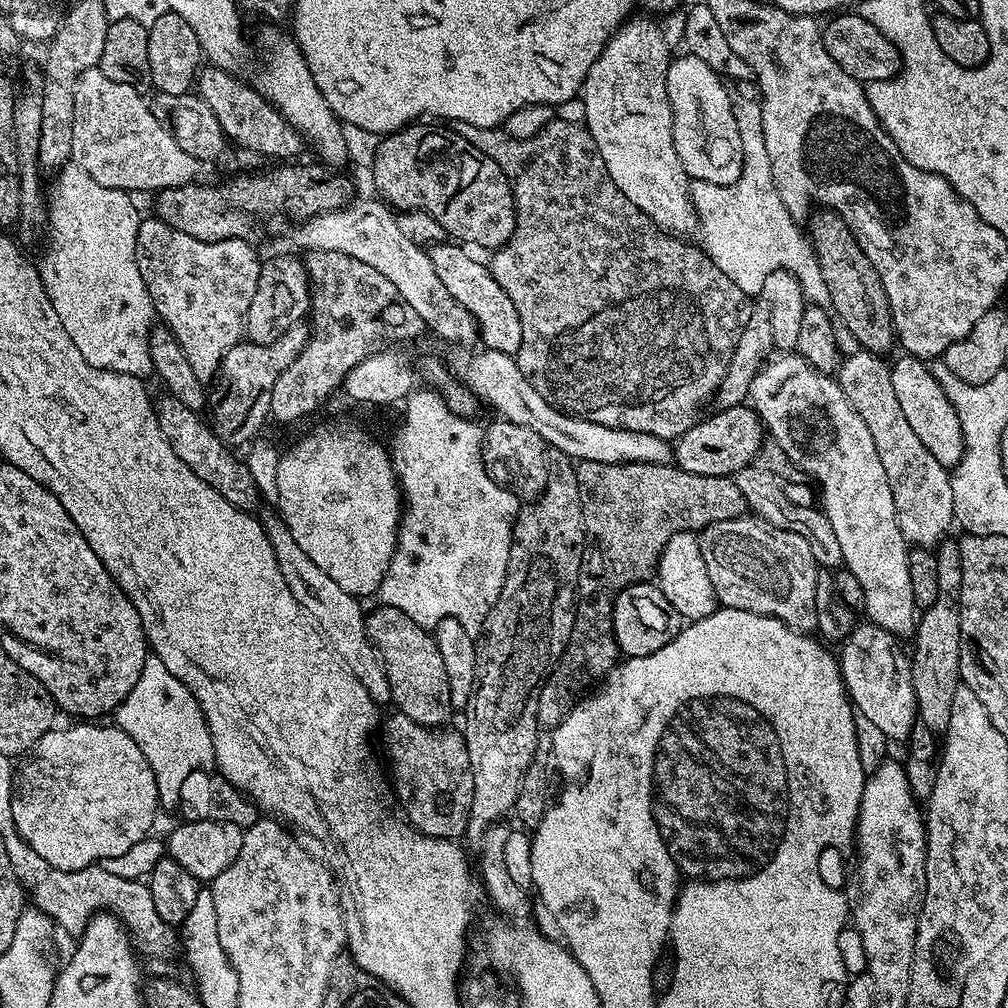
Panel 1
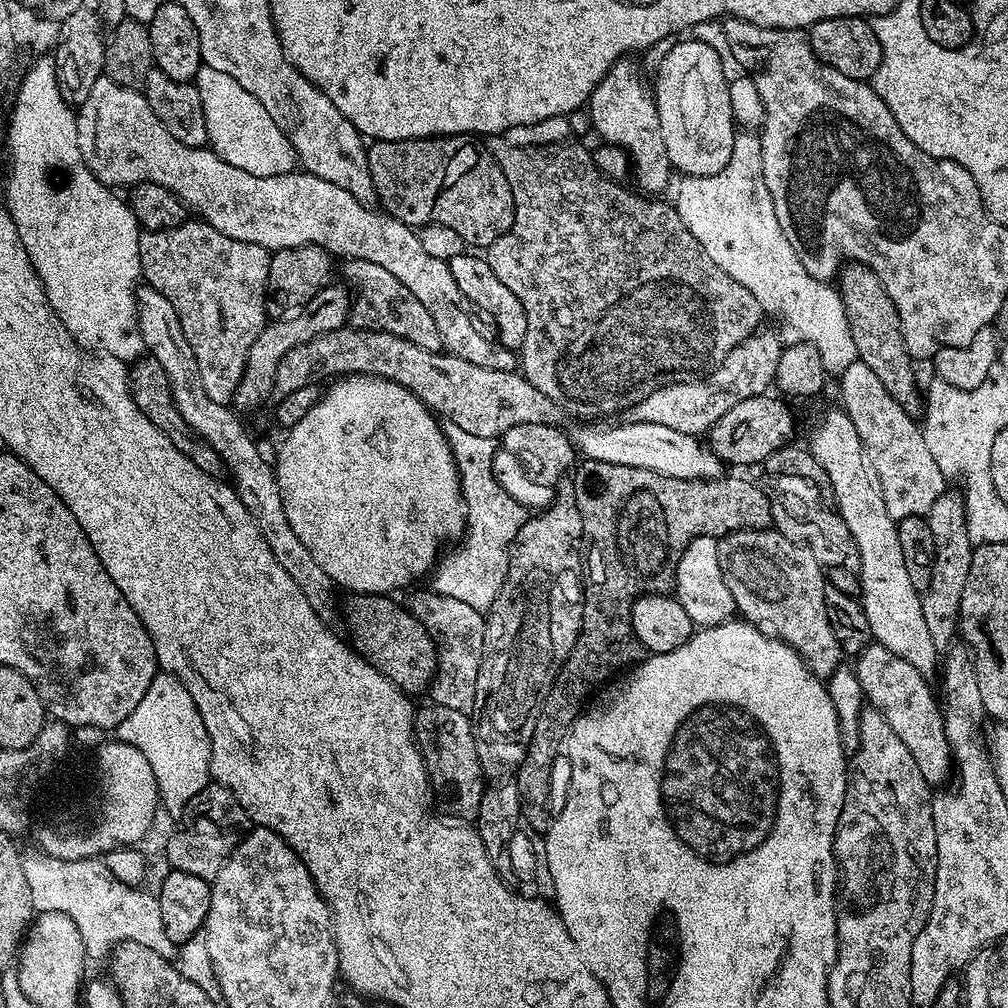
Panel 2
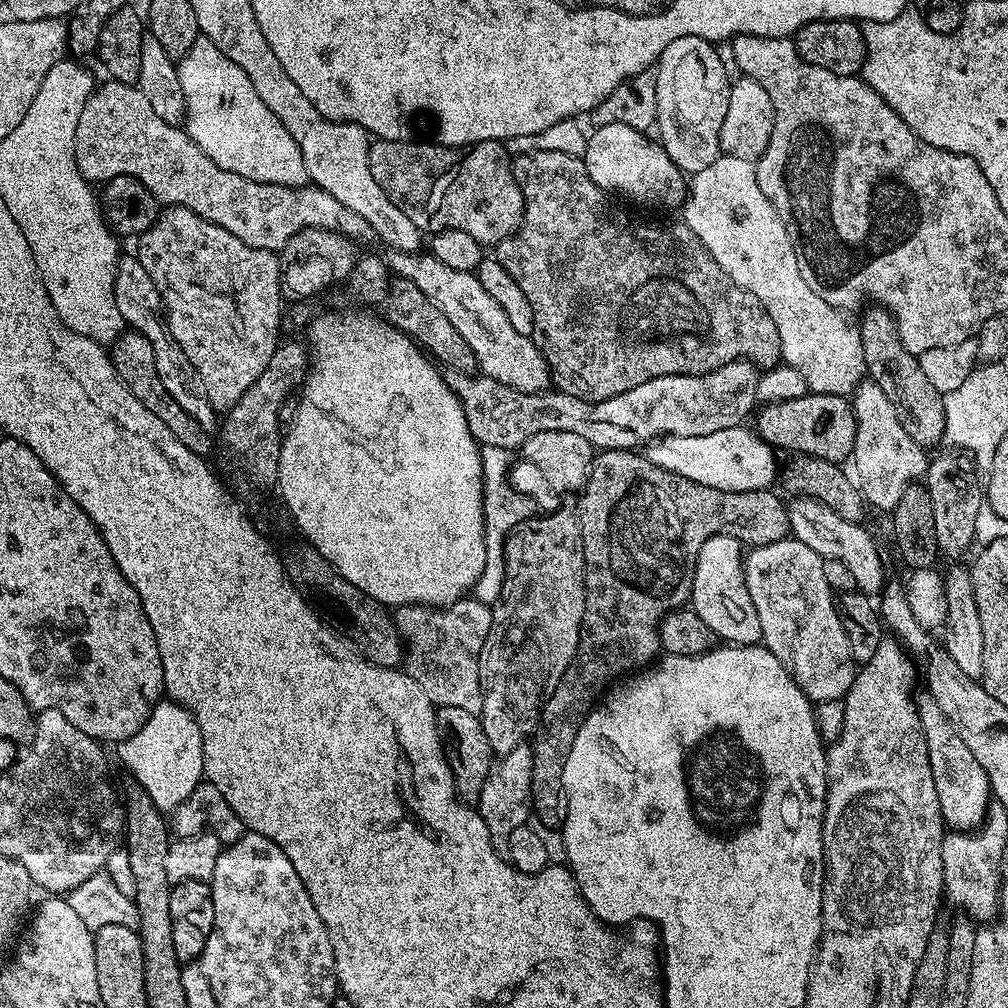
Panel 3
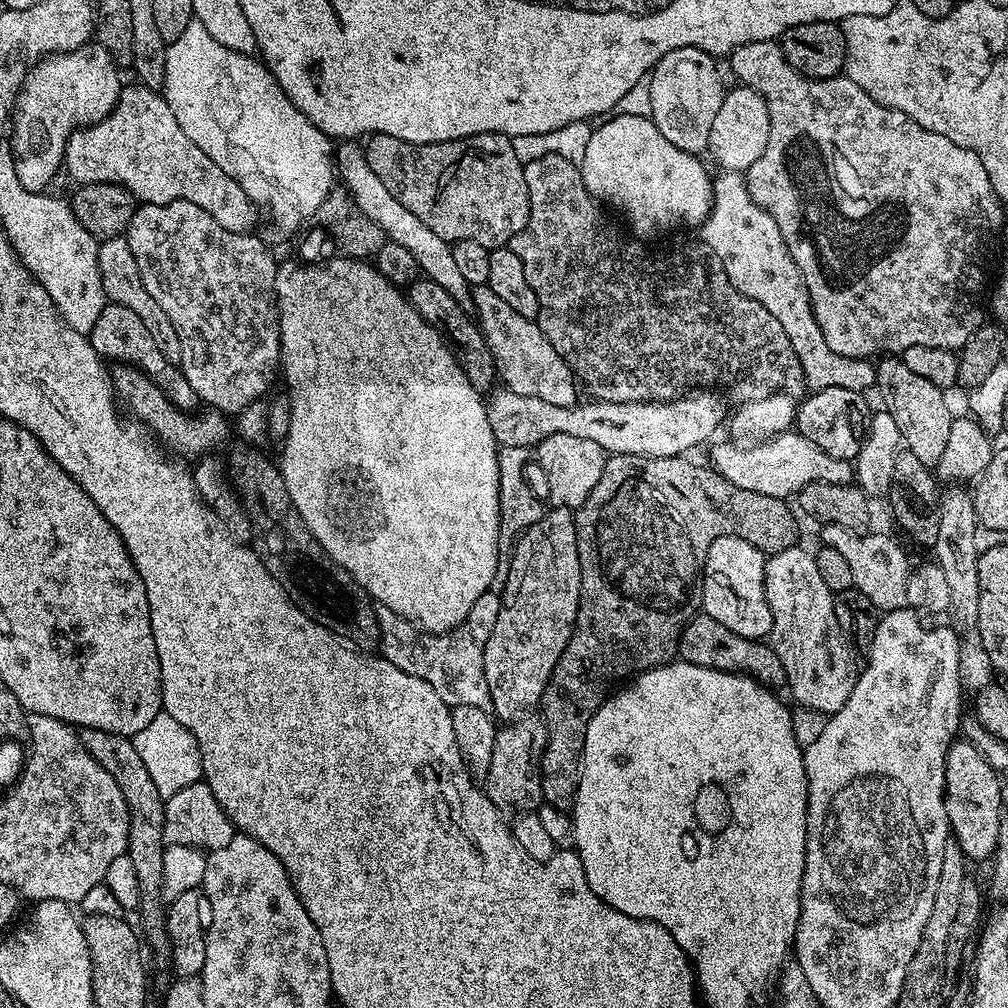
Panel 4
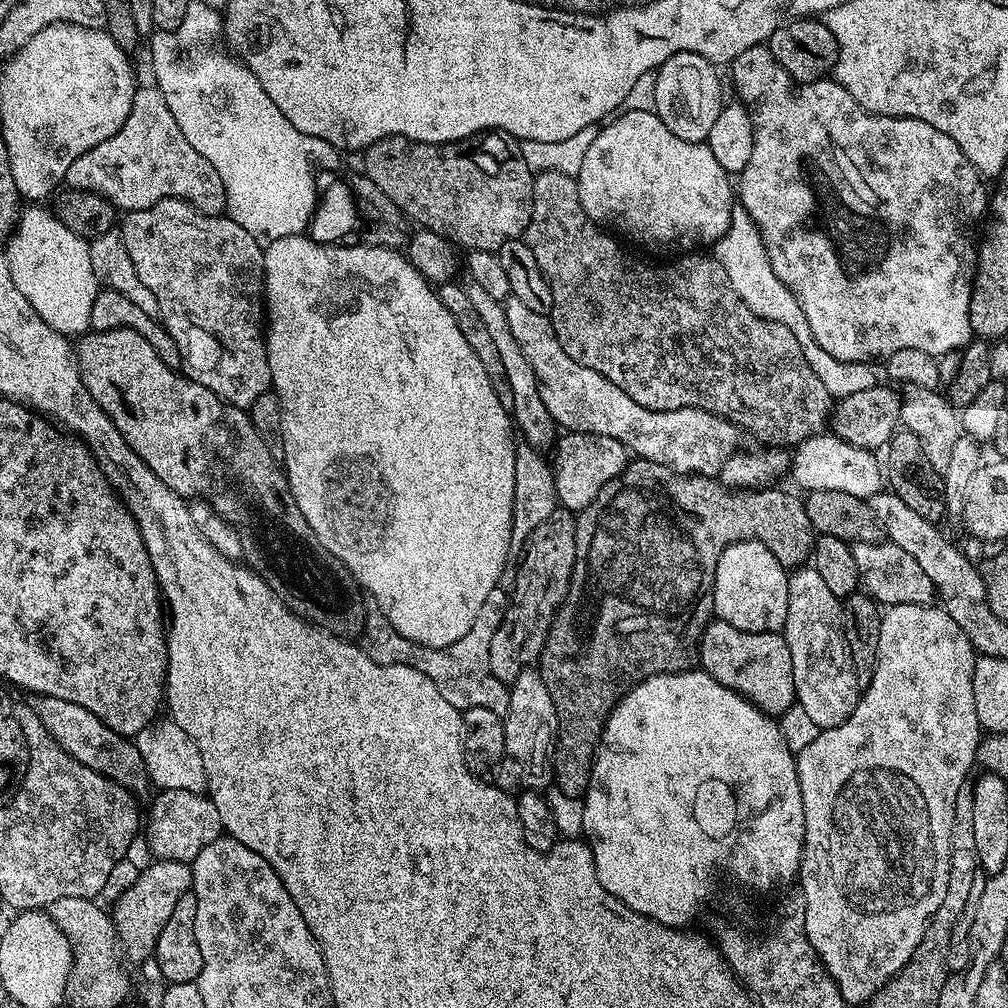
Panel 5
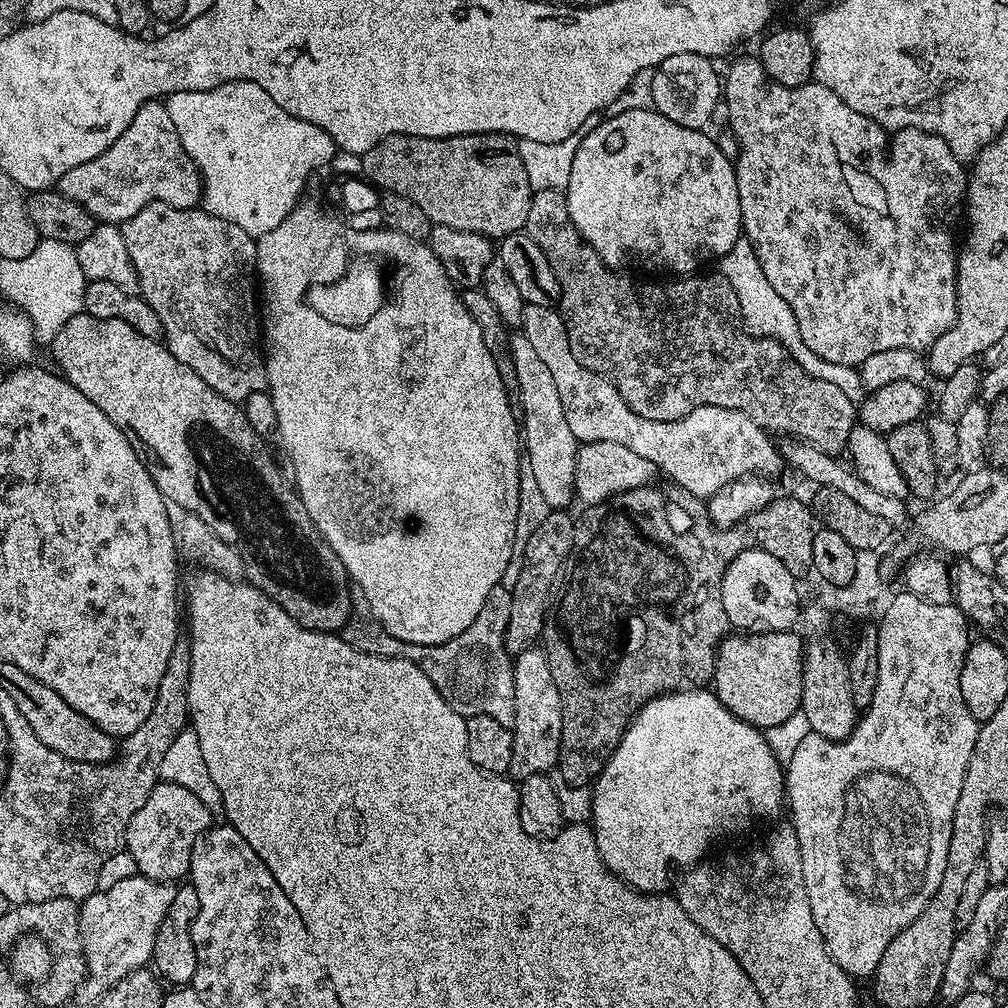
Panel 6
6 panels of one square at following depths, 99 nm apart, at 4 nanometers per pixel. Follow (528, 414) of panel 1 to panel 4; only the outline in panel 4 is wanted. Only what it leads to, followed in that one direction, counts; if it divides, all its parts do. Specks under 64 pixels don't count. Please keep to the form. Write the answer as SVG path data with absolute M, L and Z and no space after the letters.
M795 430L749 443L749 448L743 448L745 445L740 442L727 443L711 445L711 468L722 474L722 478L734 482L734 486L754 490L754 494L770 494L770 498L783 500L795 497L811 483L852 484L854 480L853 461L832 458L826 450L818 450L810 438L801 436Z

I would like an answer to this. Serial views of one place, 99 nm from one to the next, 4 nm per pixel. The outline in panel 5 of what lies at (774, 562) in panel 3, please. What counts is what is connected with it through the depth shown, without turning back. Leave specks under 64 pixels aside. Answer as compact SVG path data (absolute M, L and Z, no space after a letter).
M801 566L789 575L788 605L782 635L790 650L795 703L800 704L814 721L814 726L822 730L842 726L860 700L862 685L856 679L850 650L846 646L841 597L826 590L814 567Z

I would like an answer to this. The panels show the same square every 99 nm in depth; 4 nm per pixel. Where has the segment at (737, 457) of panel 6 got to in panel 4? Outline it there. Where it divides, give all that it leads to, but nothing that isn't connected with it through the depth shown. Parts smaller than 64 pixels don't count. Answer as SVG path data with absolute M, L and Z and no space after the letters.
M487 286L477 287L473 291L472 302L475 319L484 332L492 356L496 359L499 379L507 391L522 394L526 398L542 398L542 402L551 402L554 406L570 406L577 403L576 387L578 388L578 381L572 375L572 367L560 357L558 350L554 350L554 346L550 346L546 334L542 334L536 320L522 318L522 314L518 314L518 310L512 309L507 302L502 302L502 298L498 298L498 294L494 294L494 290Z

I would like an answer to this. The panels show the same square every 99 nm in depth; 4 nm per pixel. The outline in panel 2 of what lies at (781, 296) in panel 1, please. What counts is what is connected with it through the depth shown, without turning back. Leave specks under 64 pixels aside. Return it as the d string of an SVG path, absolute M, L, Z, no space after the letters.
M757 330L748 336L718 366L708 373L706 378L693 378L687 382L668 382L655 388L637 404L627 409L627 423L658 422L658 426L670 426L682 434L699 437L707 433L733 406L738 406L742 398L754 398L765 395L773 387L779 356L782 351L782 340L772 332Z

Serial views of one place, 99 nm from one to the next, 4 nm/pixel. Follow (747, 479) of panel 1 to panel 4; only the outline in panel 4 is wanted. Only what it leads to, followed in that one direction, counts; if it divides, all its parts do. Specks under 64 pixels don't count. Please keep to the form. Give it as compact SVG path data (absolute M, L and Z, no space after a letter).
M825 524L820 530L819 543L825 548L838 550L838 554L846 558L846 563L854 574L855 588L866 594L866 598L874 602L877 610L881 613L893 612L908 606L906 586L912 566L908 564L908 558L900 545L888 536L852 532L844 526Z

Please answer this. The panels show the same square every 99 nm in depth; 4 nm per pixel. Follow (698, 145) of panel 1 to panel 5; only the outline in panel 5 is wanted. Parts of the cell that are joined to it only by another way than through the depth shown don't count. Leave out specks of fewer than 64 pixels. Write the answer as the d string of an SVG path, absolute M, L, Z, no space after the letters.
M693 52L674 54L665 64L661 64L656 69L656 85L654 86L654 102L656 106L654 111L662 122L666 122L666 130L670 130L670 134L678 134L678 138L686 138L686 142L707 141L721 108L726 104L726 97L719 92L722 76L721 73L716 72L719 71L709 60Z

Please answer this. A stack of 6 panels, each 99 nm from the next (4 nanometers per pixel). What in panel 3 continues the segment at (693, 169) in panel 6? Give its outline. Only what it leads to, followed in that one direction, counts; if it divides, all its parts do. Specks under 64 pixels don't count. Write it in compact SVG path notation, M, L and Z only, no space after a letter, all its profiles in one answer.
M612 124L595 129L588 136L586 154L583 156L588 176L603 192L617 194L621 192L628 200L637 200L640 204L676 204L683 205L686 199L686 176L666 154L666 150L651 135L635 129L634 126Z

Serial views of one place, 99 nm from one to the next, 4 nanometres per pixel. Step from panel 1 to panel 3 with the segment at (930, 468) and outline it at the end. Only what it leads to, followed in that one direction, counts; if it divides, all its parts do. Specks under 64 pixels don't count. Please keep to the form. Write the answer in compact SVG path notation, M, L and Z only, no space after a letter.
M870 378L861 380L856 391L850 397L850 403L856 415L856 437L850 464L856 467L854 480L869 505L881 508L884 514L891 513L898 506L902 494L911 484L917 483L927 473L930 463L929 453L910 434L894 410L894 402L886 398L886 390Z

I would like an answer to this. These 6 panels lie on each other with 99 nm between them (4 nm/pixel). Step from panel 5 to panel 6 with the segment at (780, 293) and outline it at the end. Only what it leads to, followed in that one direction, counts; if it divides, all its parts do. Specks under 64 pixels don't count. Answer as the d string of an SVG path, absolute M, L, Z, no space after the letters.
M741 238L738 242L734 242L734 246L730 246L730 250L726 250L726 254L718 261L718 271L726 278L726 282L730 282L730 286L734 286L734 294L738 294L740 316L744 320L745 328L753 336L778 342L792 355L794 362L798 362L798 366L806 370L806 374L822 382L834 382L834 386L838 386L838 390L842 390L846 398L857 402L864 399L866 389L862 386L859 371L853 365L826 362L826 358L818 358L818 354L814 354L814 350L810 350L810 346L802 342L802 334L798 331L798 318L794 318L794 310L790 310L786 298L782 298L782 294L778 294L774 286L770 286L766 274L762 274L758 254L754 254L748 240Z

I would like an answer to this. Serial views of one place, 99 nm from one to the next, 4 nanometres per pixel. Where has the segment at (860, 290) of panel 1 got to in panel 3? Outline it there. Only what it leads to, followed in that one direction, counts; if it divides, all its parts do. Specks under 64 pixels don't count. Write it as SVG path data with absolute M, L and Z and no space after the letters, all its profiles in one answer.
M879 306L865 307L863 312L864 317L858 320L858 327L867 375L878 386L882 386L882 390L886 390L886 398L894 402L894 410L898 410L898 418L902 426L906 426L906 434L910 434L918 446L932 450L936 443L939 445L944 439L944 397L941 392L934 390L934 385L927 380L926 374L922 374L918 357L906 350L906 346L902 346L895 318Z

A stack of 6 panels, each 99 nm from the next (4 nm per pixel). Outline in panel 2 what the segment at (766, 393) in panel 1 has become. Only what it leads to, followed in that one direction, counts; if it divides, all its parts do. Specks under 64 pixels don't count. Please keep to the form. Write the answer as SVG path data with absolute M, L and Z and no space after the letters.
M835 407L813 426L806 447L827 472L832 496L836 499L835 511L846 522L858 546L859 599L870 621L872 639L886 646L890 654L898 654L898 658L910 662L910 666L914 666L914 670L923 676L935 677L935 672L936 675L938 672L938 650L934 646L934 638L930 638L930 630L926 630L926 618L922 618L921 593L914 582L910 582L910 574L906 574L902 545L898 543L897 521L892 520L886 510L886 498L882 498L880 484L872 475L872 467L868 465L862 438L858 438L854 422L850 422L843 407Z

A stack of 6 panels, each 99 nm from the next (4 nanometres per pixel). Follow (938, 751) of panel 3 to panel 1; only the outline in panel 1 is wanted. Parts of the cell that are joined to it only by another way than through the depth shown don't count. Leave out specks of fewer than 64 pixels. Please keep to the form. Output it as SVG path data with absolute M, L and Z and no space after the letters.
M860 622L857 623L856 629L842 641L839 645L840 652L838 651L840 674L844 678L844 688L848 692L853 709L859 715L870 718L870 722L874 722L874 726L878 726L878 730L882 730L882 734L892 742L906 739L911 734L912 727L915 729L918 724L912 685L912 661L909 653L905 649L903 652L896 644L899 644L897 637L882 630L882 626L871 622Z

